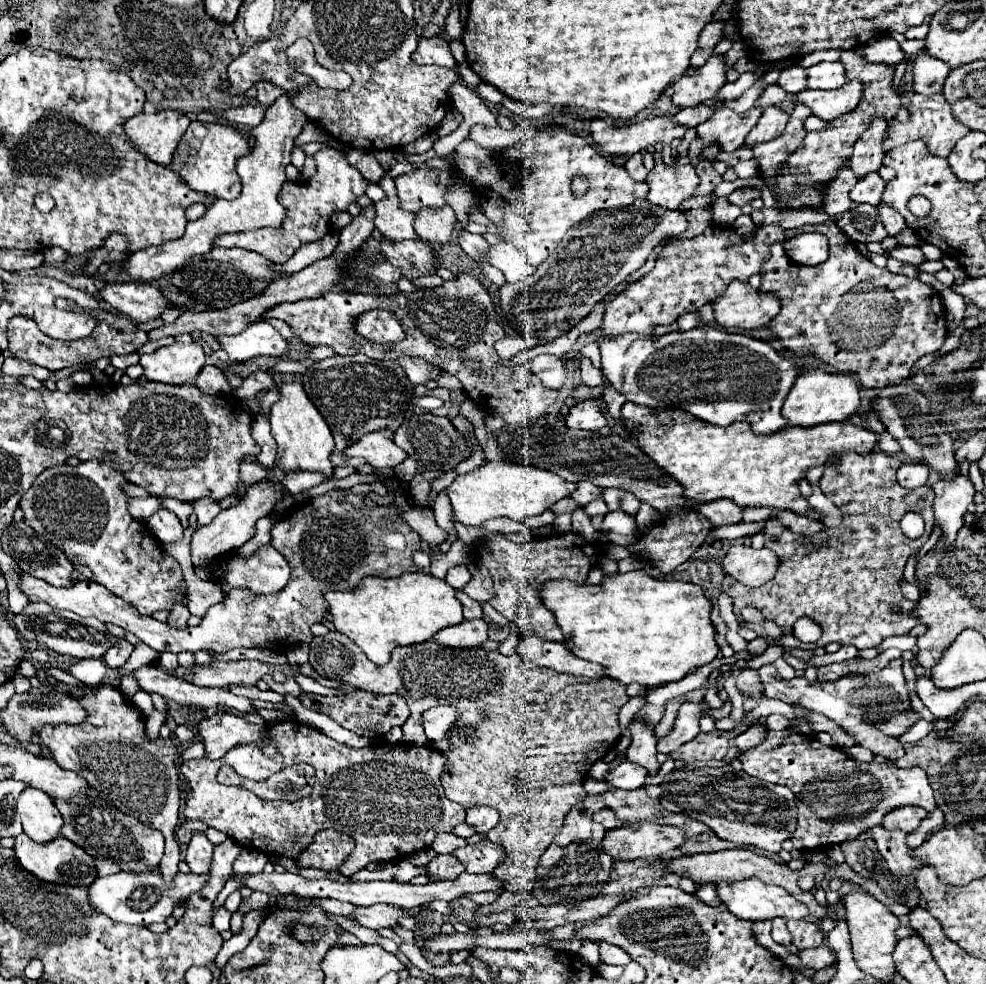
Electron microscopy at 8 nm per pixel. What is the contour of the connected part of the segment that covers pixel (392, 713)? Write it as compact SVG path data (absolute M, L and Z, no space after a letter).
M349 691L345 695L313 695L313 693L301 693L299 701L313 711L321 711L329 715L333 721L337 721L341 727L349 729L355 735L363 735L369 739L383 737L391 727L403 725L409 719L409 707L403 697L399 695L373 695L369 691Z

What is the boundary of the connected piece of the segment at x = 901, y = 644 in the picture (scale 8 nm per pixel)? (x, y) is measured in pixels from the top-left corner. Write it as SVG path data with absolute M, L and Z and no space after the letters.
M905 635L905 637L887 637L877 649L879 649L879 653L883 653L889 647L897 647L901 651L907 651L907 649L913 649L915 643L917 643L917 639L911 637L911 635Z

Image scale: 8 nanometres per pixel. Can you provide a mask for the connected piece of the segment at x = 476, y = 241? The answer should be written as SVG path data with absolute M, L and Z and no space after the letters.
M461 229L459 231L459 245L475 261L485 261L485 251L489 249L489 243L483 239L483 235L475 235L475 233L469 233L467 229Z

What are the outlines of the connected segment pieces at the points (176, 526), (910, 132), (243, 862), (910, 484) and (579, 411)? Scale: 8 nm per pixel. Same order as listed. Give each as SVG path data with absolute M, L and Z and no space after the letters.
M167 509L155 511L151 515L151 519L147 521L147 527L153 533L153 537L161 543L175 543L183 537L183 527L181 527L177 515Z
M939 93L939 95L933 95L933 97L925 97L925 95L913 95L913 101L909 105L909 121L907 123L893 123L889 127L889 133L887 133L887 139L883 143L883 151L889 153L893 151L895 147L907 143L907 141L913 141L913 139L923 139L927 149L937 155L937 157L947 157L951 153L951 149L955 147L955 143L965 137L969 133L969 129L965 129L965 125L961 125L959 121L955 121L953 117L953 111L949 109L949 103L945 101L945 97Z
M241 849L239 857L233 861L233 873L259 873L263 871L265 863L269 861L269 857L261 851L253 851L253 849Z
M903 463L897 471L897 483L907 489L917 489L927 483L927 475L929 467L925 467L923 463Z
M587 399L581 403L575 403L567 417L565 423L571 429L585 429L585 431L595 431L607 425L605 419L605 401L603 399Z

